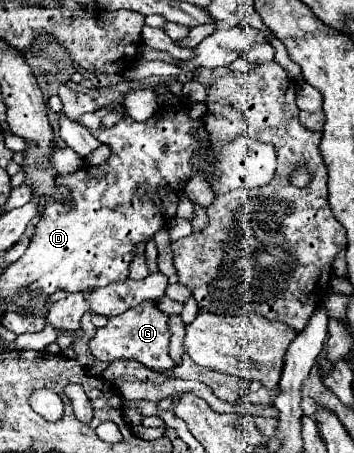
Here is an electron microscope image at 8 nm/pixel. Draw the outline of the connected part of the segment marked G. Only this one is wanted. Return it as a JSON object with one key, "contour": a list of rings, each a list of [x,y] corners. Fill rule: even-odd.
{"contour":[[[147,301],[117,317],[111,317],[105,327],[97,329],[95,337],[89,343],[89,349],[99,361],[131,359],[153,371],[167,371],[175,367],[173,359],[169,357],[169,337],[169,315],[159,311],[159,307],[153,301]]]}

